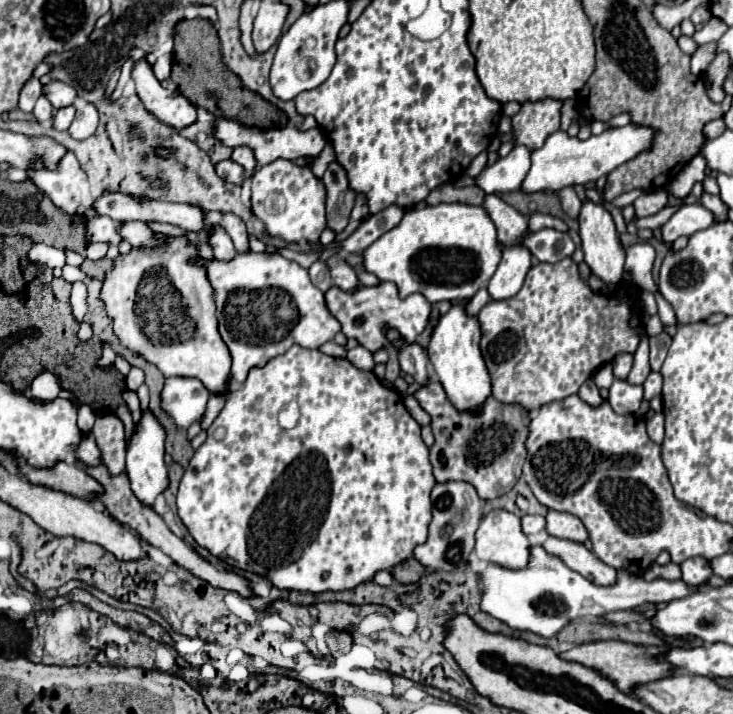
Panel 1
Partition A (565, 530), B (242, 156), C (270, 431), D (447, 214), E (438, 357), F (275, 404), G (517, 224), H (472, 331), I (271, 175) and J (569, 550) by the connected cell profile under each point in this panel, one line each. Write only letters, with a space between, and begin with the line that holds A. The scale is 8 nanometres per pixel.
A
B
C F
D
E H
G
I
J

